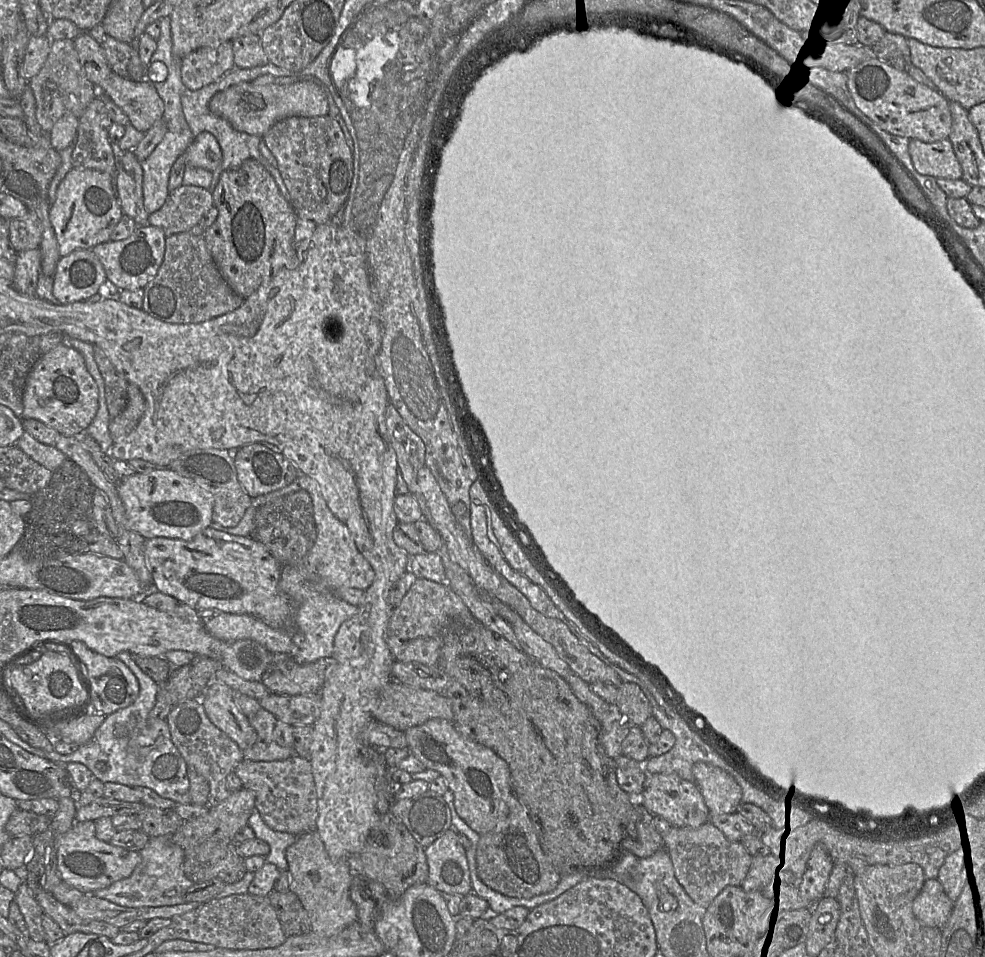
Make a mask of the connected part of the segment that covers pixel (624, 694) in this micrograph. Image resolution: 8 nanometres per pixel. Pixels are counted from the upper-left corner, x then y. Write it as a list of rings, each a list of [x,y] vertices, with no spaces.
[[[622,682],[618,687],[616,706],[630,724],[641,726],[652,717],[650,703],[641,688],[631,682]]]

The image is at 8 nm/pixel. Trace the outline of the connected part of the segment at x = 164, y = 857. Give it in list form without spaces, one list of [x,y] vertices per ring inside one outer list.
[[[170,836],[150,837],[140,851],[141,862],[132,874],[92,894],[125,907],[160,907],[186,903],[185,894],[194,884],[183,870],[184,849],[171,841]]]

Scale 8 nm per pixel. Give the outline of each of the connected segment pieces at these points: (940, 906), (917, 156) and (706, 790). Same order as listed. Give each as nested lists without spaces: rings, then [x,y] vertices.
[[[925,879],[922,894],[913,906],[913,912],[925,929],[937,930],[940,934],[952,911],[952,901],[938,879]]]
[[[948,138],[934,143],[912,139],[909,152],[916,170],[922,175],[943,179],[961,179],[963,176],[962,166]]]
[[[697,762],[693,765],[693,782],[697,785],[703,796],[710,815],[733,814],[742,803],[742,790],[735,779],[720,768]]]

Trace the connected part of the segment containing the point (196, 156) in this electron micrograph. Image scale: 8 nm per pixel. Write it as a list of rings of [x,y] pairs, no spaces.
[[[206,131],[194,137],[183,156],[186,167],[204,168],[211,172],[221,166],[223,159],[217,139]]]

